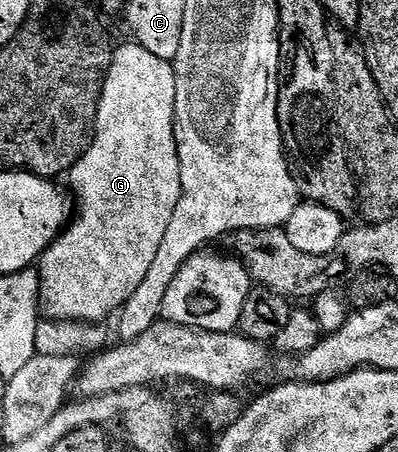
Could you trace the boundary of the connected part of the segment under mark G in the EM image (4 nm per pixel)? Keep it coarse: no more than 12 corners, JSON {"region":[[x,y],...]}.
{"region":[[109,67],[77,217],[39,261],[50,321],[105,322],[181,197],[175,70]]}

